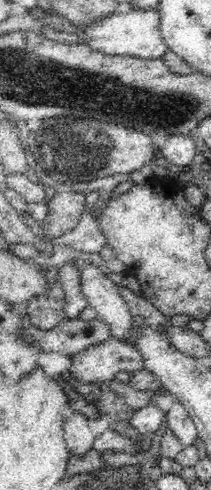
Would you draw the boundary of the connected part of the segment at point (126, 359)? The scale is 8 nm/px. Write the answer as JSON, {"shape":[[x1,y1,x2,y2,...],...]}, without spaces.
{"shape":[[108,338,96,346,87,346,71,358,72,366,65,373,80,382,105,385,122,370,134,373,144,369,144,359,133,340]]}

